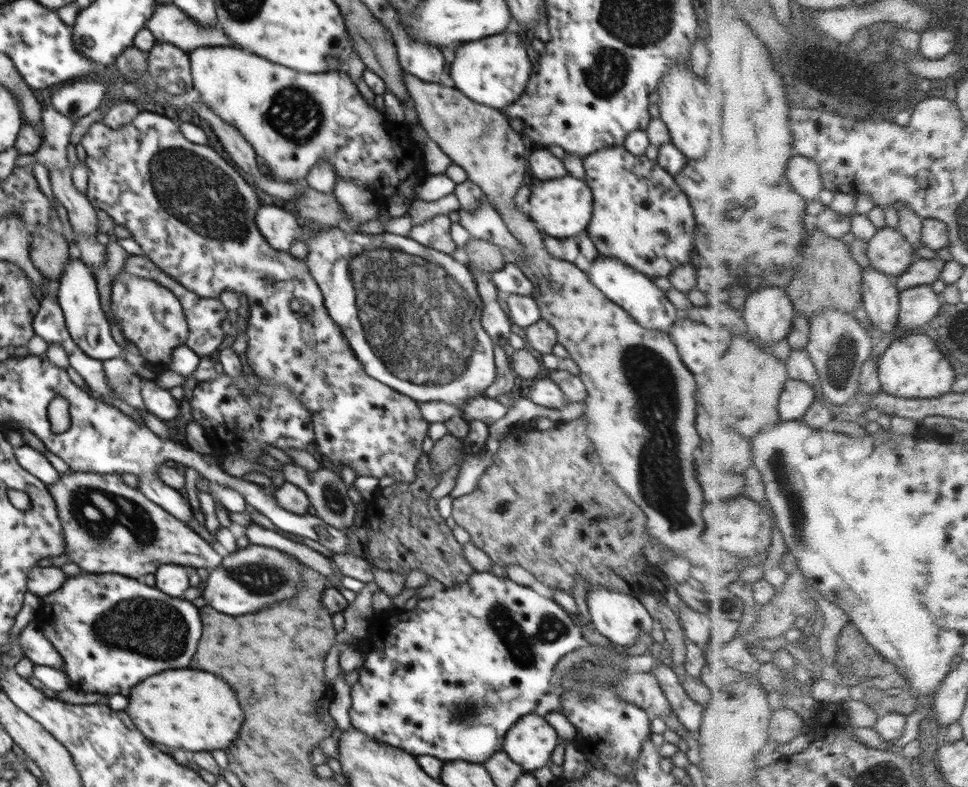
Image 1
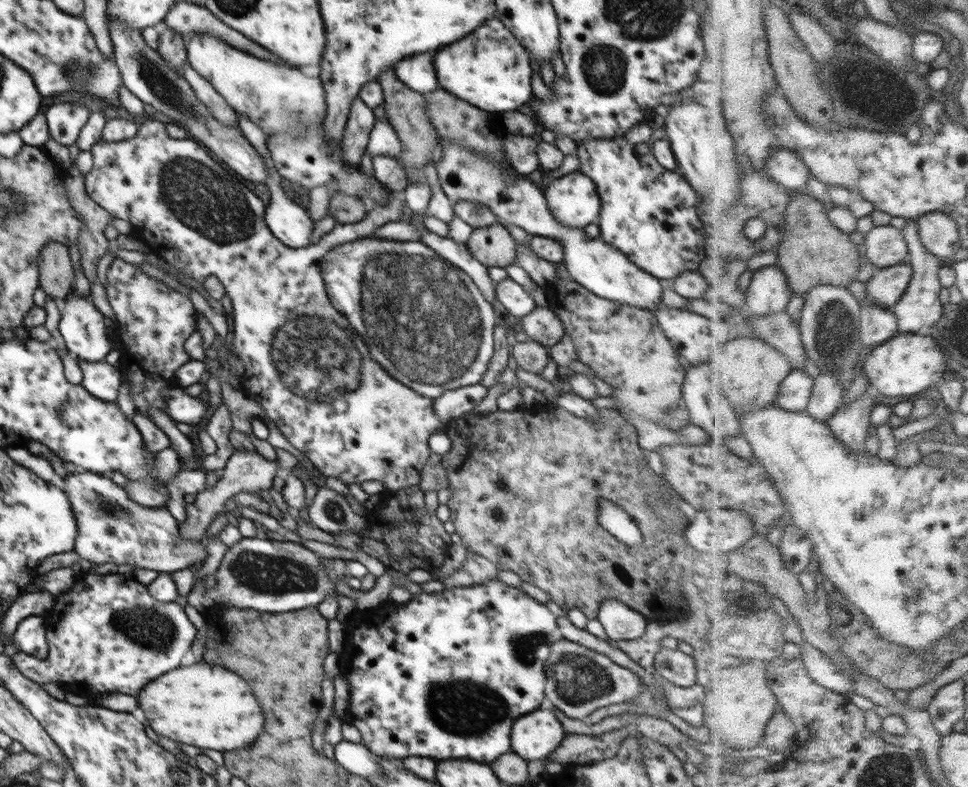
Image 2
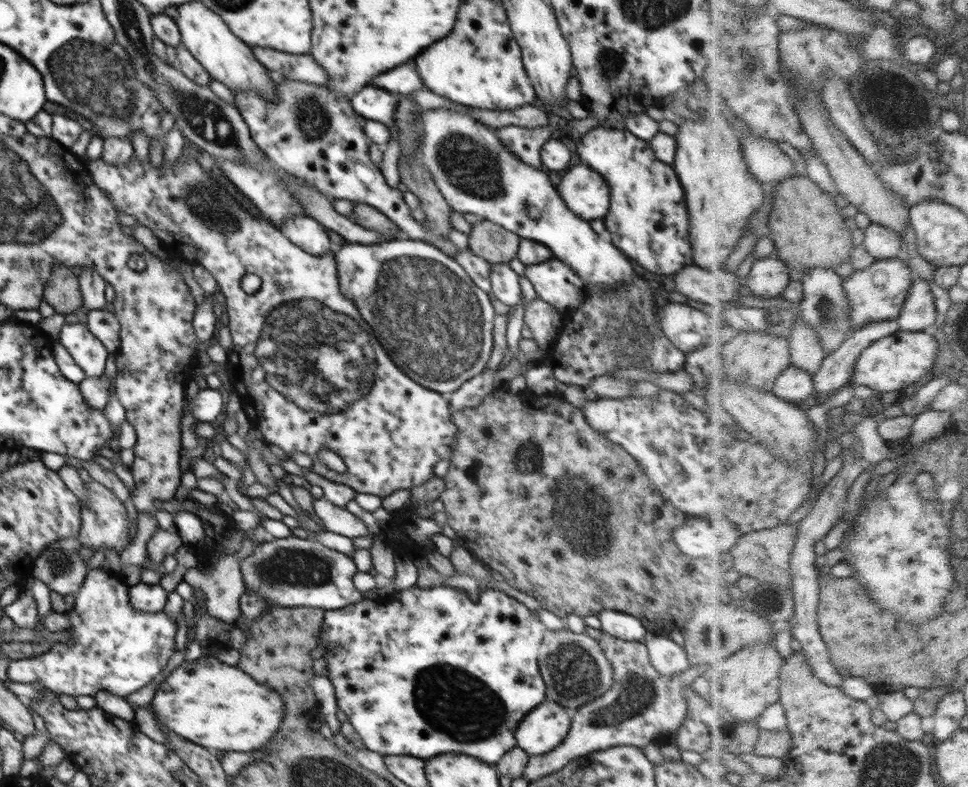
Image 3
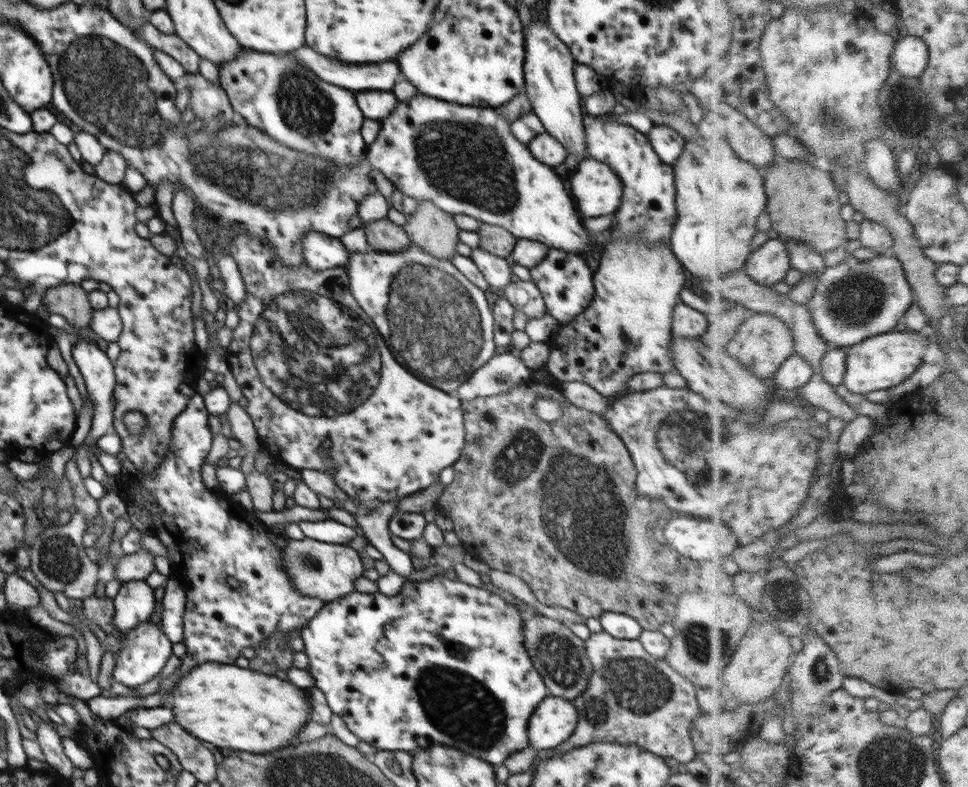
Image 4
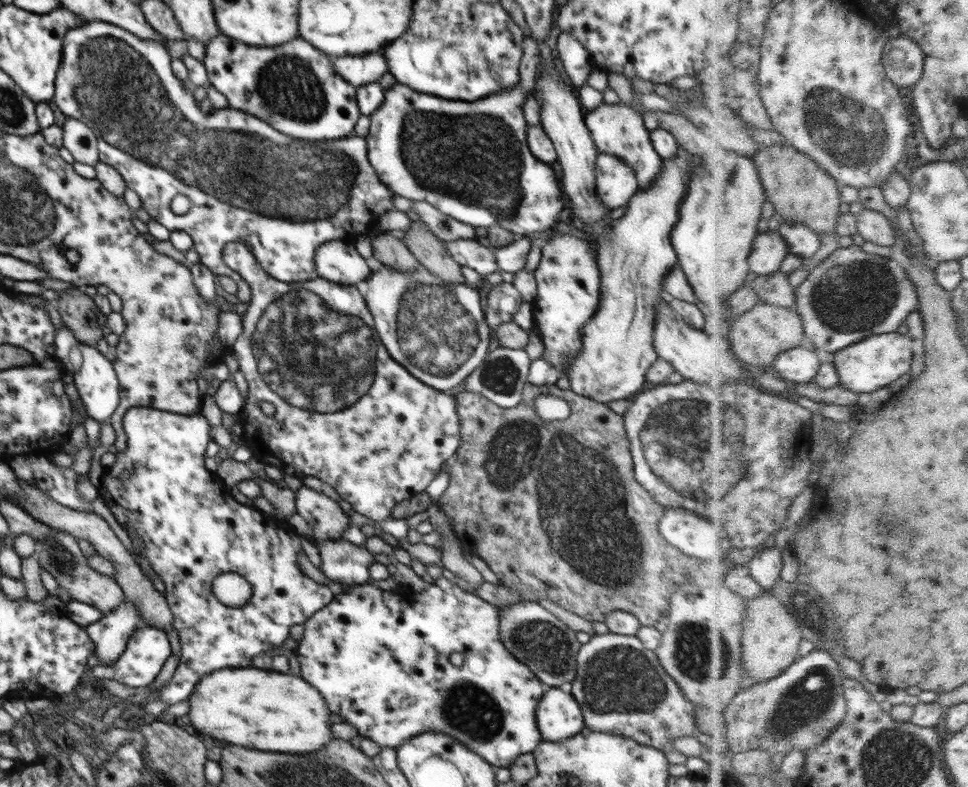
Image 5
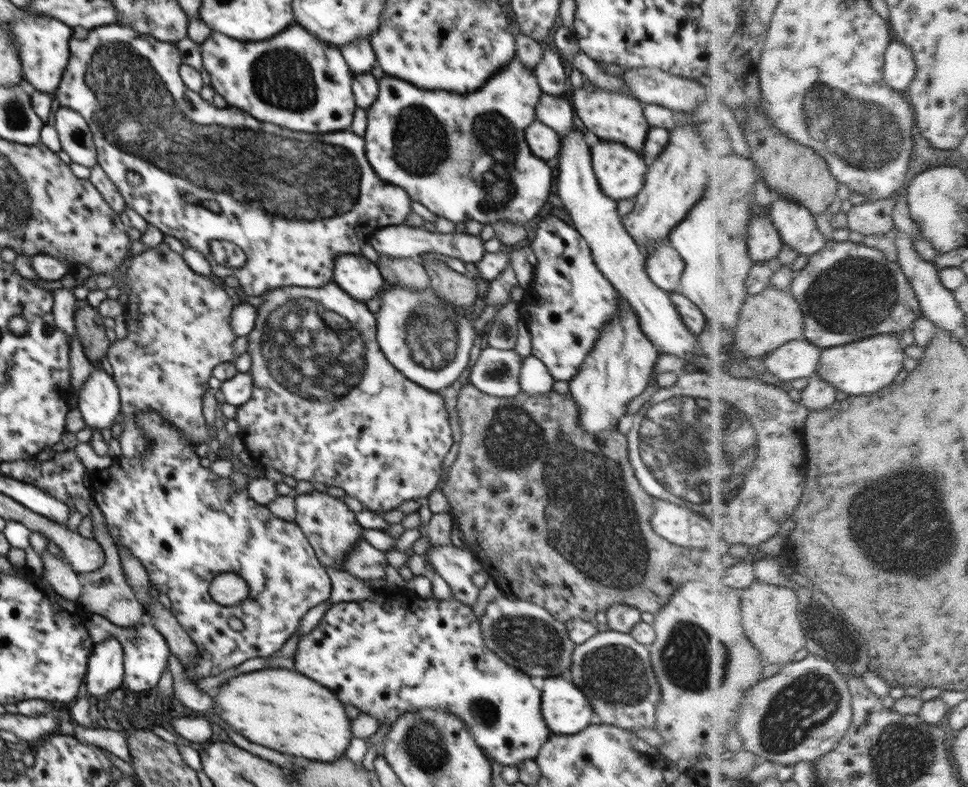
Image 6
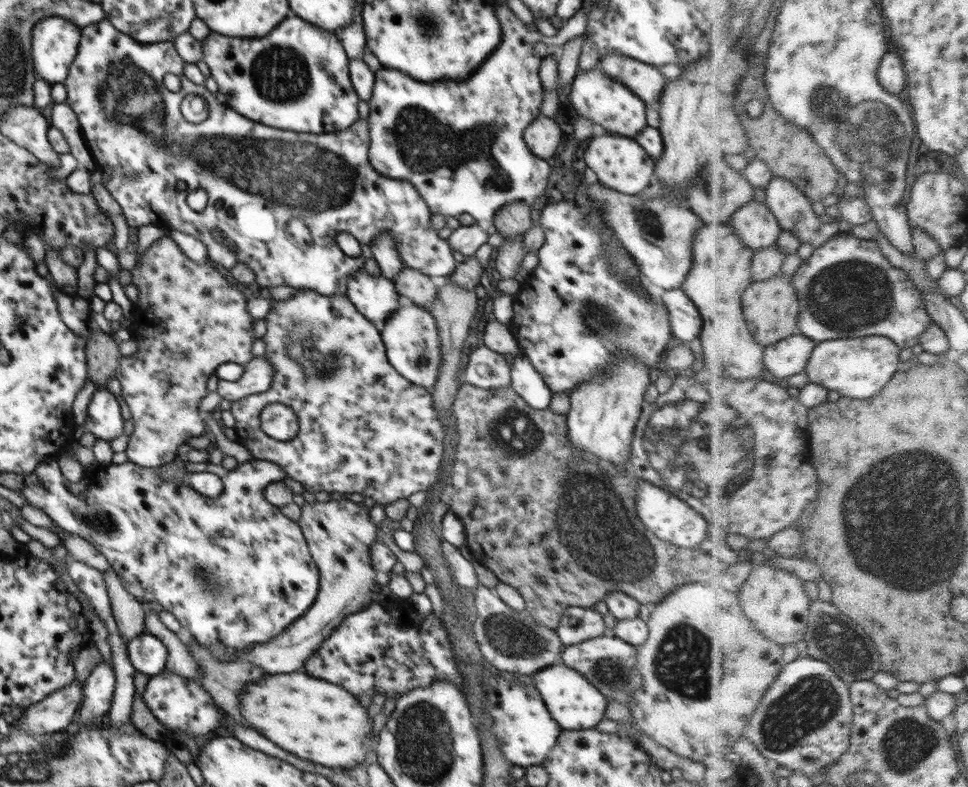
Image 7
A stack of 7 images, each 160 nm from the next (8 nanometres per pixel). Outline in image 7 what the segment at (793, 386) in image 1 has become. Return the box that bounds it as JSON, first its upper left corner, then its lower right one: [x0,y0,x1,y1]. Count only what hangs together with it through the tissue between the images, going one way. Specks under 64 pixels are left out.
[765,332,819,378]

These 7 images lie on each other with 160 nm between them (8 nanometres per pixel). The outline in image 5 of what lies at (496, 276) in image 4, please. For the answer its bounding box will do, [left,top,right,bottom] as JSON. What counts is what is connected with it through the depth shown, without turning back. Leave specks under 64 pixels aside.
[445,238,498,278]

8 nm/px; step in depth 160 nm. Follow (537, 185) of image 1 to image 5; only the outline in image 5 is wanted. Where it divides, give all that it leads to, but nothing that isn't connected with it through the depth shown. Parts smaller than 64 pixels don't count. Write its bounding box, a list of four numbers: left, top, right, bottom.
[594,154,638,209]

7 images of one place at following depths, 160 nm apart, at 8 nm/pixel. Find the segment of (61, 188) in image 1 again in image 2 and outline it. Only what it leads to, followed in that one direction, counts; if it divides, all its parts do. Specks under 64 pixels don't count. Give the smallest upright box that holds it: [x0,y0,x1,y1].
[65,167,114,283]

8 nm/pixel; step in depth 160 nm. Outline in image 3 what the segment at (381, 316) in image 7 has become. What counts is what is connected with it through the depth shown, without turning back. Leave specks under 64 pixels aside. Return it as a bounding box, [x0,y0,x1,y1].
[277,215,333,256]

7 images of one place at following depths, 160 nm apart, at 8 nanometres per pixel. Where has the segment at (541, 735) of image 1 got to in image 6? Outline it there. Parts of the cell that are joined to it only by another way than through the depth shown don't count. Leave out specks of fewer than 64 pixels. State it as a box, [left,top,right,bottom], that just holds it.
[539,675,595,735]

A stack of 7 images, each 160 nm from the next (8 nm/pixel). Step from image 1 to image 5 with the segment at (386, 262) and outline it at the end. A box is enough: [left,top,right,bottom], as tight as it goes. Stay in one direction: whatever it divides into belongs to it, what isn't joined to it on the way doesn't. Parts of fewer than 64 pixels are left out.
[360,265,491,393]

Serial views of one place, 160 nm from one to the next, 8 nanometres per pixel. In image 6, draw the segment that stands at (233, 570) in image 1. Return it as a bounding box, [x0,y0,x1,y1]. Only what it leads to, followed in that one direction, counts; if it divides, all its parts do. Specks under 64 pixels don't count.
[343,539,385,580]

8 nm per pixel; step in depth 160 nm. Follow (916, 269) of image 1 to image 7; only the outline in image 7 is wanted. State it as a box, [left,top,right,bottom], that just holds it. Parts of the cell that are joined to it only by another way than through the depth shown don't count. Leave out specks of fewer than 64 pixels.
[793,231,933,348]

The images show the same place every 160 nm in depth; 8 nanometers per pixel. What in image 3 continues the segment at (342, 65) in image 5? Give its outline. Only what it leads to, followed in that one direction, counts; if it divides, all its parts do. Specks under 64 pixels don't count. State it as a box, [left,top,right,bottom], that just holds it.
[251,46,425,96]

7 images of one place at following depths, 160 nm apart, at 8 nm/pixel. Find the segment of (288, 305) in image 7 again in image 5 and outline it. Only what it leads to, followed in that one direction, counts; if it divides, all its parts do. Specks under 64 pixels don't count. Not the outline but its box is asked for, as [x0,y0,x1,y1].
[222,243,461,521]

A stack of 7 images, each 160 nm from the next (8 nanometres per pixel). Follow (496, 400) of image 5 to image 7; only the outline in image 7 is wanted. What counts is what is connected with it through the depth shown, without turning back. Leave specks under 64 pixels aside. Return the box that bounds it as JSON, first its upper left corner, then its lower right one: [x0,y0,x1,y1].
[464,346,511,388]

